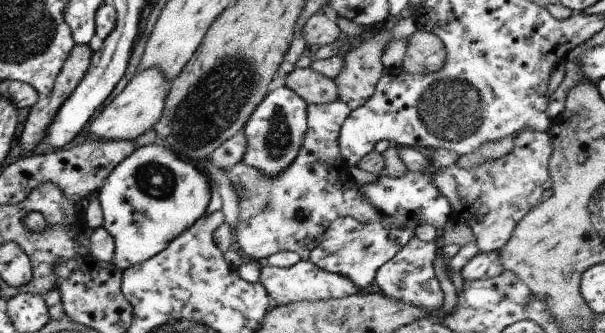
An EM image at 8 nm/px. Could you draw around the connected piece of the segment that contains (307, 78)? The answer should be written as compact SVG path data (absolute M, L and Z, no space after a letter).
M309 67L294 68L284 76L284 86L291 88L306 104L329 104L338 100L337 86L329 78Z

